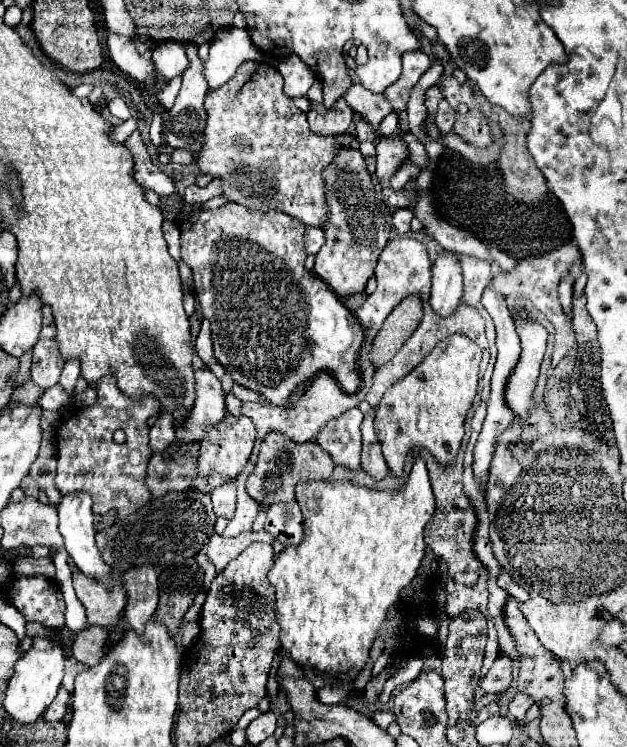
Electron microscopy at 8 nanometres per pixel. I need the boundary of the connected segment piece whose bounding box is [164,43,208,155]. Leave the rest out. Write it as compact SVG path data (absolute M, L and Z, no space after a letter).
M188 43L186 45L186 55L188 55L188 69L184 71L182 75L182 89L176 97L176 103L174 107L170 109L170 119L164 121L164 139L166 139L166 145L178 149L190 149L194 155L198 153L200 149L200 143L202 143L202 135L204 135L204 127L206 127L206 111L204 111L204 95L208 93L208 83L206 83L206 77L204 77L204 65L202 65L202 59L198 57L198 47Z

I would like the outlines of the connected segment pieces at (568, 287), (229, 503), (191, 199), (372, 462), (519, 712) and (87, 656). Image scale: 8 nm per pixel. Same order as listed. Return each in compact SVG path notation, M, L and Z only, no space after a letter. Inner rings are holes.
M568 275L568 279L564 279L564 283L560 283L560 303L568 315L572 313L572 285L574 285L572 275Z
M226 481L224 485L216 487L212 493L212 505L214 505L214 513L220 517L230 519L234 515L236 509L236 485L234 481Z
M216 179L216 181L212 181L212 183L206 185L206 187L190 185L190 187L186 189L184 199L186 199L188 205L202 205L202 203L206 203L208 199L218 197L218 195L220 195L220 181Z
M374 409L368 411L362 421L362 467L374 479L384 479L388 473L388 465L382 455L382 445L374 431Z
M516 693L516 697L514 697L512 703L510 703L510 715L512 715L516 721L522 721L526 709L528 709L532 703L534 703L534 701L532 701L530 695L526 695L526 693Z
M88 627L82 633L76 635L72 645L72 657L84 665L92 665L100 661L100 655L104 655L104 643L106 643L108 631L104 627Z

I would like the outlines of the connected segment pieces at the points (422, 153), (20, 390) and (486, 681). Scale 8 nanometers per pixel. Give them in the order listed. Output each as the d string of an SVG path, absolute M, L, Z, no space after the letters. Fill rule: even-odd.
M410 132L406 133L403 140L408 145L410 160L420 169L424 169L428 165L428 156L425 147Z
M28 379L22 385L14 387L14 391L10 395L10 403L12 405L16 405L16 403L20 403L20 405L26 405L26 403L28 405L38 405L42 395L44 395L44 389L40 389L32 379Z
M500 655L486 677L482 677L480 687L488 693L506 693L512 685L512 661L506 655Z

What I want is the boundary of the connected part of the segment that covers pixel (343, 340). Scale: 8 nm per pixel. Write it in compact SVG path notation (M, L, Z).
M226 203L214 211L200 211L194 225L188 225L184 223L182 225L182 233L180 233L180 255L182 255L182 261L192 269L194 273L194 289L196 289L196 299L200 303L200 309L202 309L202 315L206 319L210 319L212 323L212 343L214 343L214 357L230 371L232 379L242 385L242 387L248 387L252 391L258 391L262 393L268 401L276 403L276 405L284 405L286 399L292 395L292 391L302 383L302 381L308 381L312 379L316 373L320 371L328 371L336 377L336 381L342 385L342 389L346 393L354 393L358 387L360 387L360 375L358 375L358 367L356 367L356 359L358 359L358 351L364 343L364 331L362 327L356 323L356 317L352 319L352 313L342 305L342 301L332 293L332 289L322 281L318 279L316 275L312 273L306 273L304 271L304 259L306 259L306 253L304 253L304 223L300 223L298 219L292 219L290 215L286 213L276 213L276 211L270 211L270 213L254 213L254 211L248 211L246 207L236 207L234 203Z

